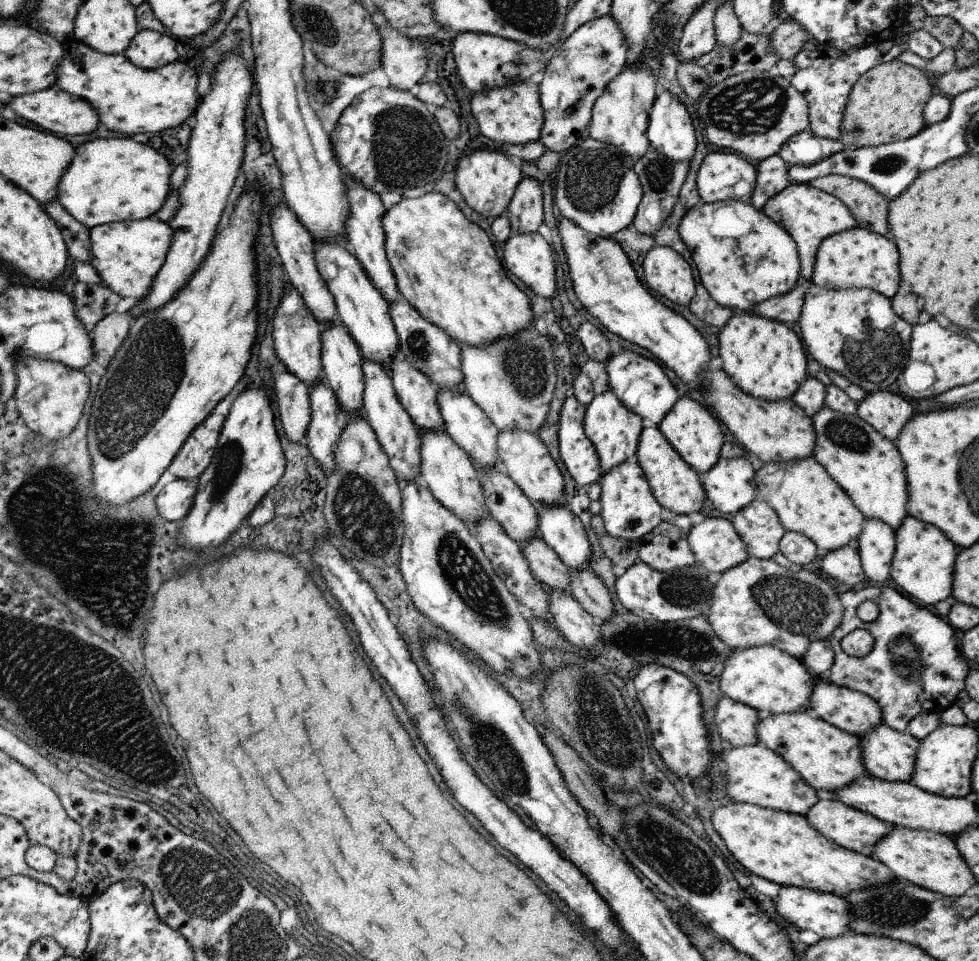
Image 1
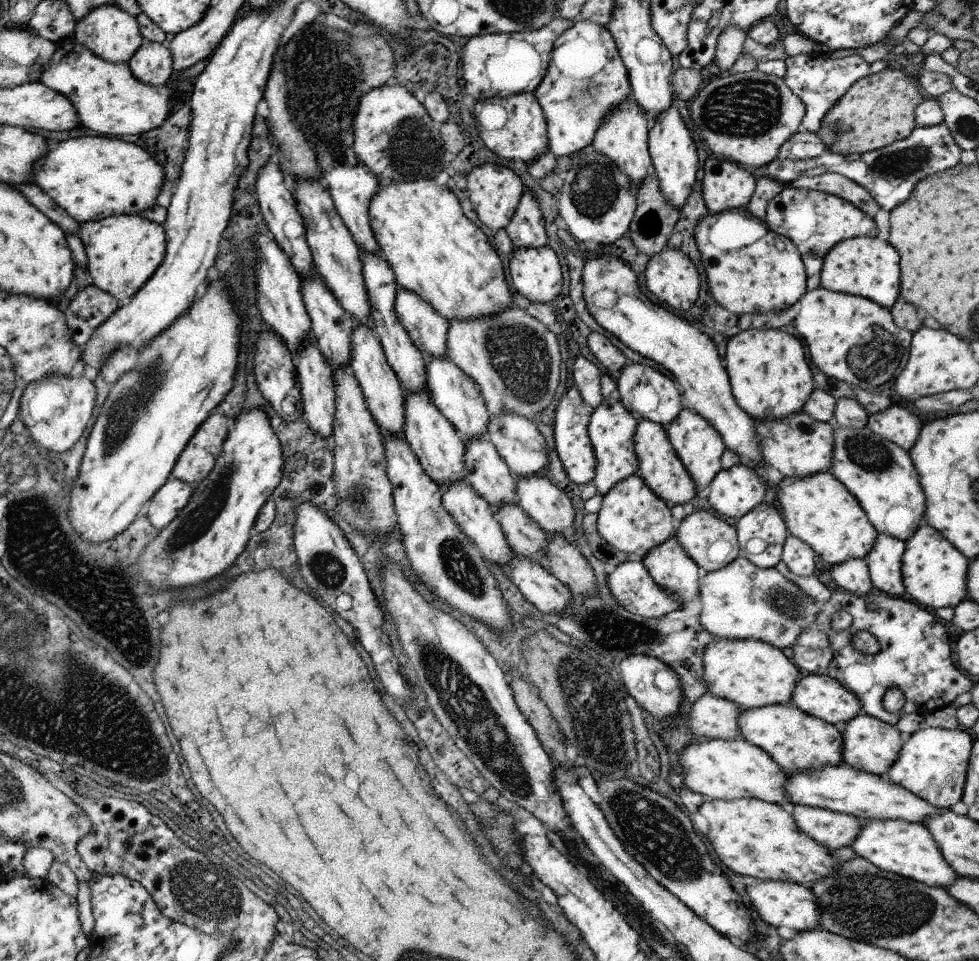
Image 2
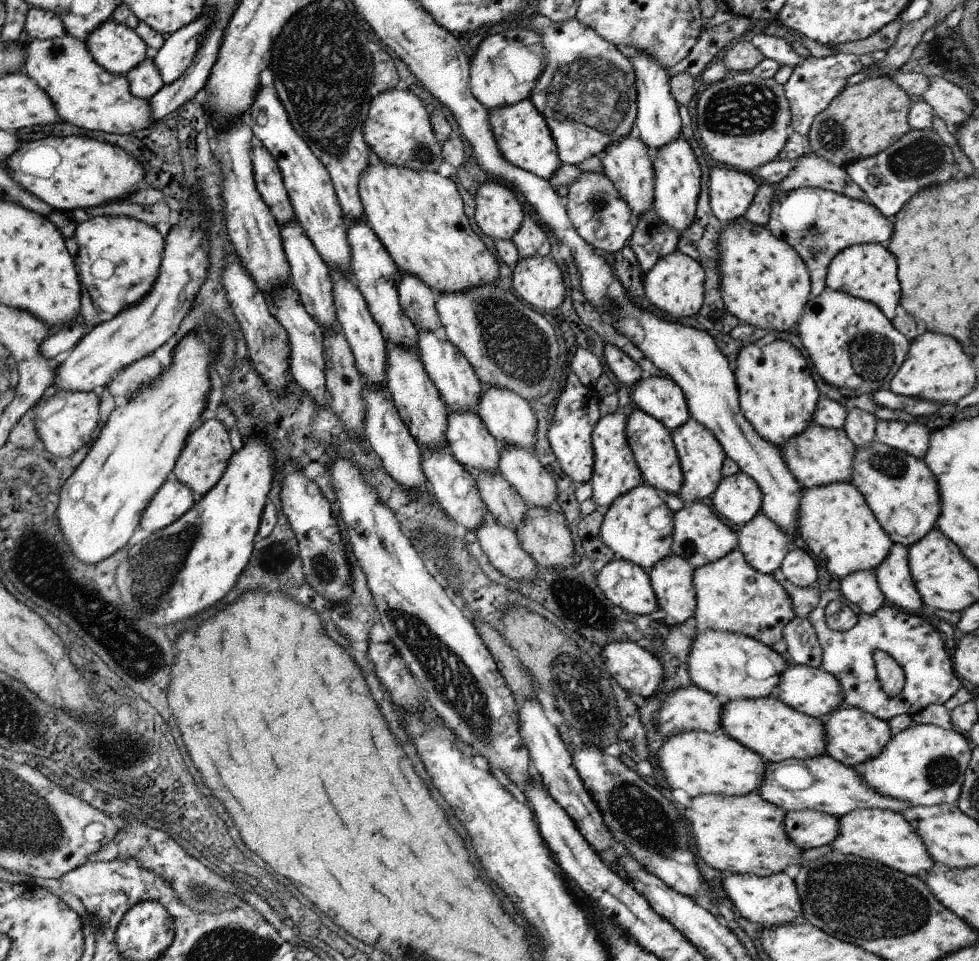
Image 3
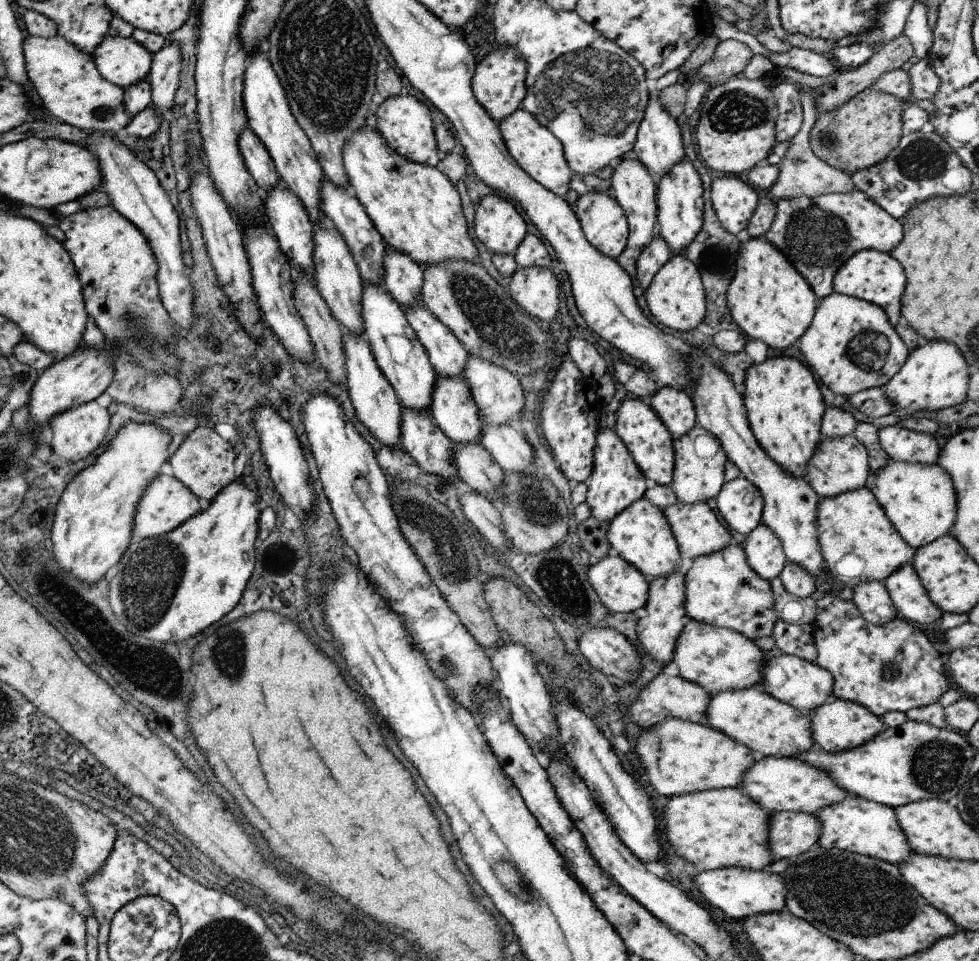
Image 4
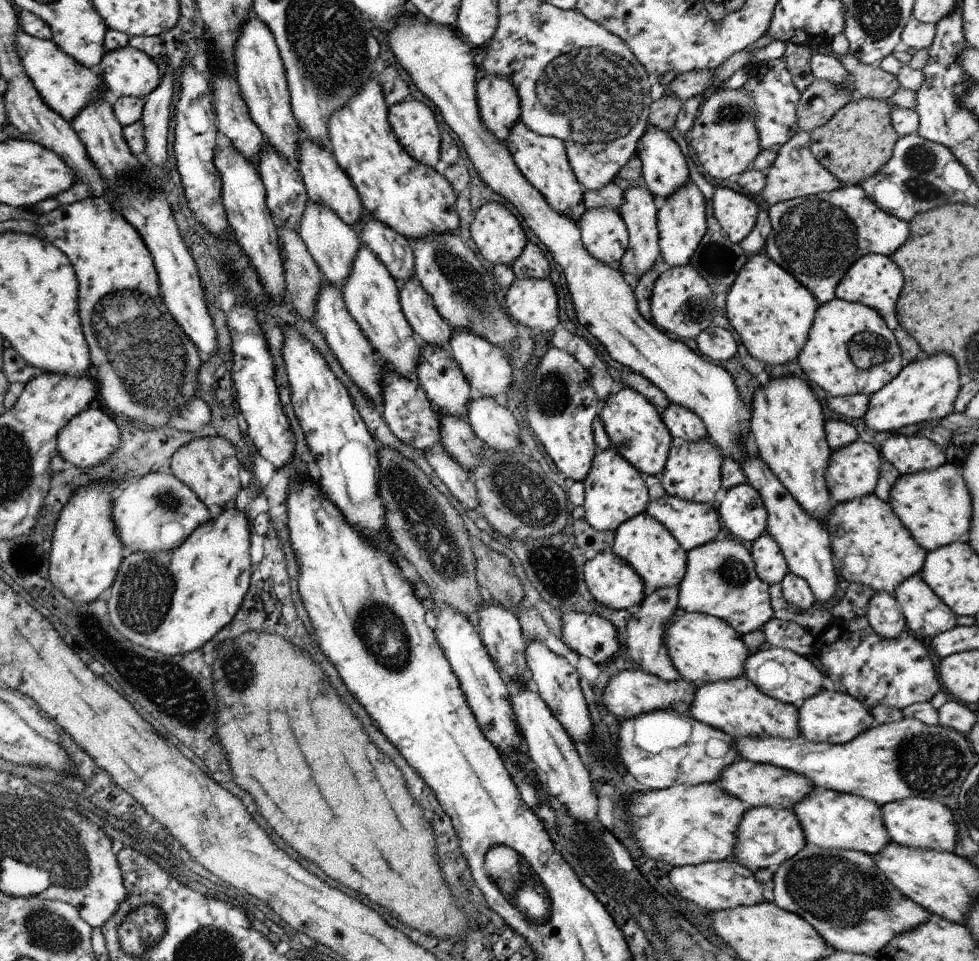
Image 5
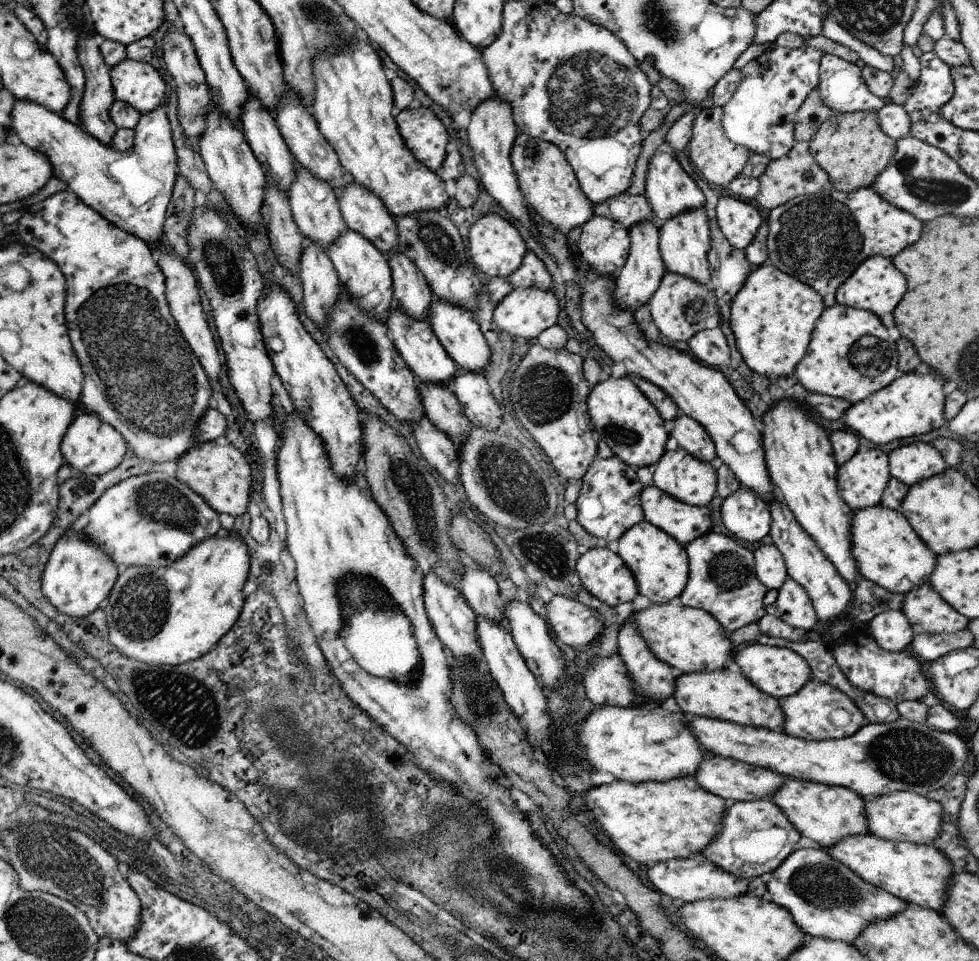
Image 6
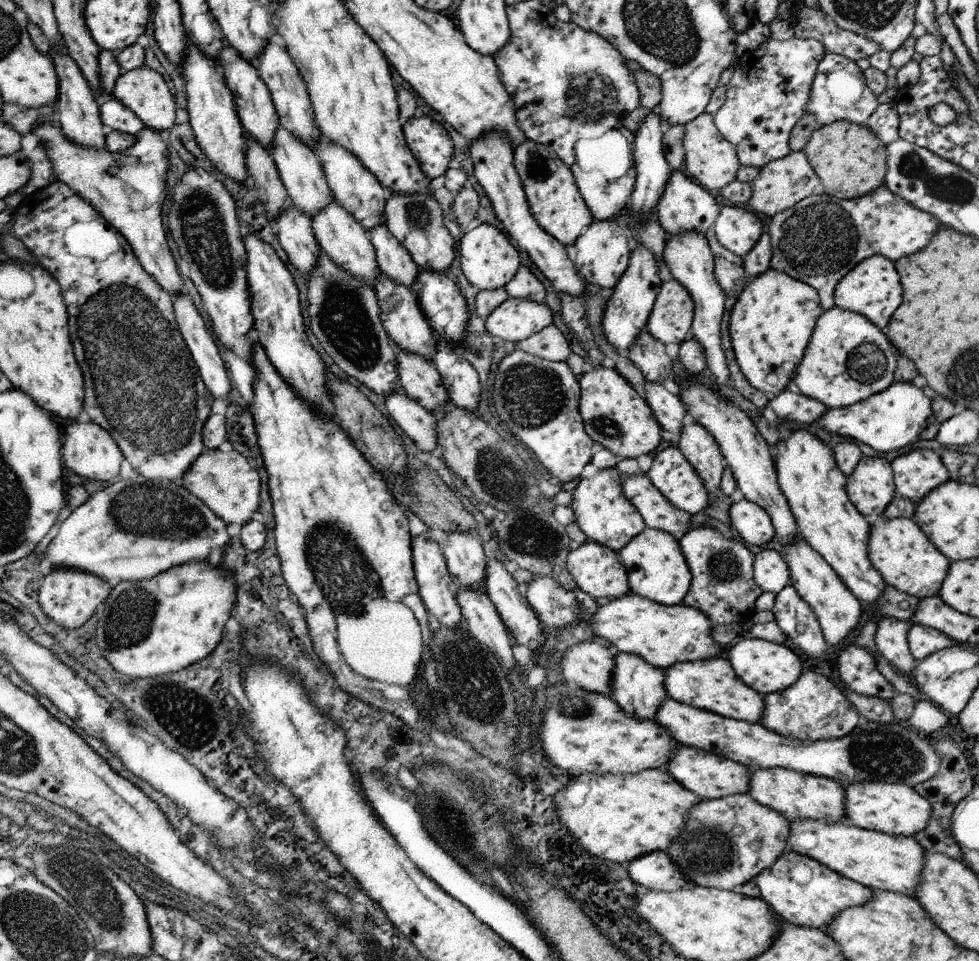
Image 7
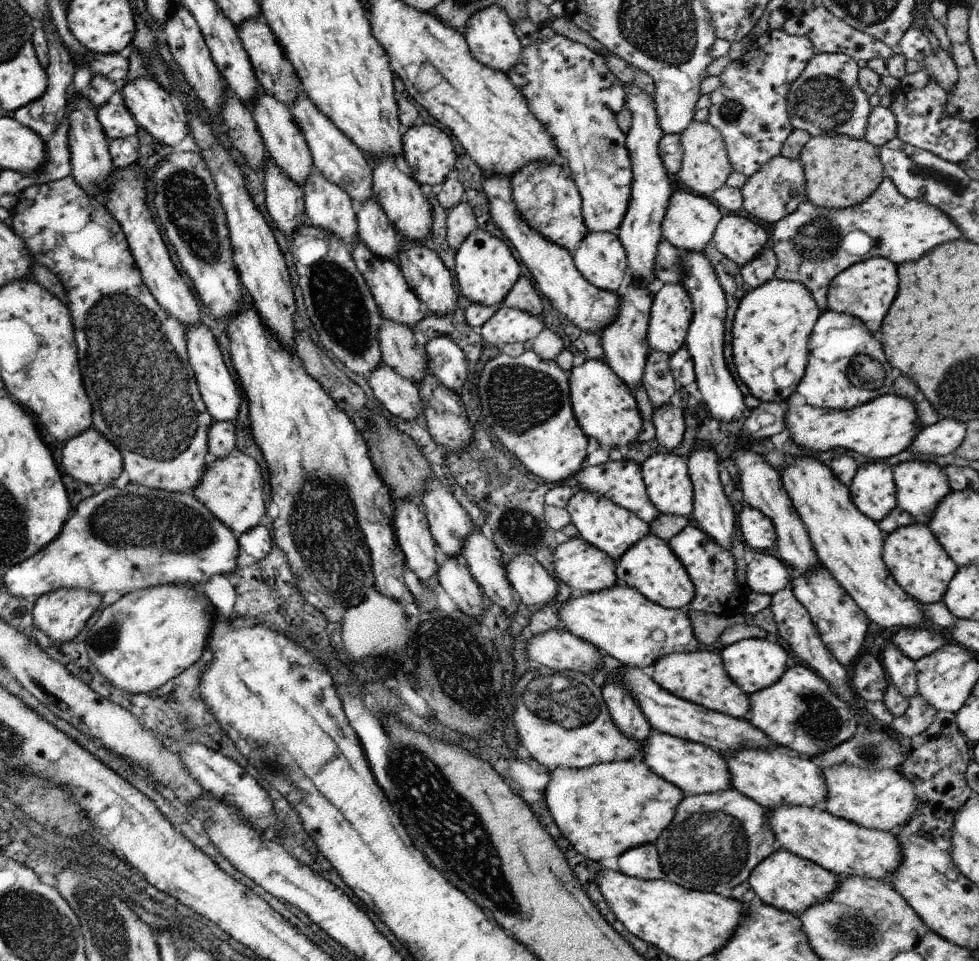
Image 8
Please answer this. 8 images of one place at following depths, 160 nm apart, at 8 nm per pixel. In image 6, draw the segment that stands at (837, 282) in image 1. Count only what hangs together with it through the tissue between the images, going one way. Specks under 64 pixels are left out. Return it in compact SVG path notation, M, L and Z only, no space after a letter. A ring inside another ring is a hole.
M877 255L868 258L858 266L835 293L837 304L872 312L886 329L893 328L894 310L906 292L906 278L894 267L892 260Z

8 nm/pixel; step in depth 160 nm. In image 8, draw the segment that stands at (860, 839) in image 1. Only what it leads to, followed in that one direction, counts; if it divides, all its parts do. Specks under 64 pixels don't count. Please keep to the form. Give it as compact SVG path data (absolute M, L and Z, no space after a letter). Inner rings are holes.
M734 788L684 797L677 806L672 822L654 842L661 858L663 879L679 884L685 889L715 892L730 897L734 886L748 880L756 866L779 849L776 845L777 838L766 816L767 812L766 807Z

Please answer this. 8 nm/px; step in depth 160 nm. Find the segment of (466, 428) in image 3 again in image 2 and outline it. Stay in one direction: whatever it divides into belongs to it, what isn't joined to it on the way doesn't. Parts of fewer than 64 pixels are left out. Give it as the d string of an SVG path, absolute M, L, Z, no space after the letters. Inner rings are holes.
M485 438L465 440L465 467L464 480L478 493L484 500L488 501L490 507L494 508L494 513L498 512L504 505L517 504L517 476L511 473L508 465L499 456L491 441Z

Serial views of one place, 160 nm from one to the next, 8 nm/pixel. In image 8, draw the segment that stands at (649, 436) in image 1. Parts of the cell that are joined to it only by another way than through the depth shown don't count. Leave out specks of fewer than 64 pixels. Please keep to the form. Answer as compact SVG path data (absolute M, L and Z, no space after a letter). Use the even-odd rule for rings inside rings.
M584 360L572 367L569 378L570 400L573 413L584 434L596 445L606 449L627 450L639 443L638 435L644 431L643 419L638 411L634 391L600 360Z

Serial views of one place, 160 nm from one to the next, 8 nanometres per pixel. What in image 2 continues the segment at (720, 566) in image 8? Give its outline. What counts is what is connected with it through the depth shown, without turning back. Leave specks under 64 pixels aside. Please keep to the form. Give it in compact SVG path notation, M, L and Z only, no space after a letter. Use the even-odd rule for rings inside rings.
M740 555L730 564L717 571L710 571L703 577L699 586L702 610L701 625L715 637L720 639L750 639L764 641L780 650L792 648L799 634L814 625L817 614L821 611L819 605L809 594L791 580L784 578L776 567L760 568L747 558Z

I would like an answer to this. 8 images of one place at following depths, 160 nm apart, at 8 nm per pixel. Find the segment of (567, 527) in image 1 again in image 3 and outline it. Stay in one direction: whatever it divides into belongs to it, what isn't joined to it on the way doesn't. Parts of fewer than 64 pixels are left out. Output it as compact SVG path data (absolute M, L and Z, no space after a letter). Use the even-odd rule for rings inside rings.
M502 447L499 472L528 506L554 508L557 484L534 453L518 447Z

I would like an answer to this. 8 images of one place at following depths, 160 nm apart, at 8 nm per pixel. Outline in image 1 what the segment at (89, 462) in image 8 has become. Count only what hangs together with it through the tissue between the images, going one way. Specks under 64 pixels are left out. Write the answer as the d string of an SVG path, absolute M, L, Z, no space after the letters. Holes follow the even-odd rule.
M34 357L20 359L16 364L15 375L17 383L12 401L17 416L26 426L50 440L70 435L78 426L86 406L91 387L90 376L58 361Z

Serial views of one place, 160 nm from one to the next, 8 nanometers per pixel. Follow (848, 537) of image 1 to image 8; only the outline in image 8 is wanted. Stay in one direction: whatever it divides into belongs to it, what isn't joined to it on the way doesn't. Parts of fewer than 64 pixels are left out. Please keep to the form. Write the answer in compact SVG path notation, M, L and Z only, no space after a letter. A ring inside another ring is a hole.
M926 523L902 525L885 535L881 557L902 590L922 605L938 602L959 569Z

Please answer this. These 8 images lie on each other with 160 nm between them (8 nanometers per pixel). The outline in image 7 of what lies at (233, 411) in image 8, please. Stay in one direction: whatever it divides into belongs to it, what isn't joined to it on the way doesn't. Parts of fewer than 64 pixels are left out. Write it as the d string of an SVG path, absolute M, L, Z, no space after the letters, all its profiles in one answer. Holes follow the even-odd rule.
M187 292L174 296L174 309L179 331L195 359L204 384L216 399L225 402L226 395L230 392L230 378L220 358L216 340L206 330L204 320L196 312L196 306L188 298Z

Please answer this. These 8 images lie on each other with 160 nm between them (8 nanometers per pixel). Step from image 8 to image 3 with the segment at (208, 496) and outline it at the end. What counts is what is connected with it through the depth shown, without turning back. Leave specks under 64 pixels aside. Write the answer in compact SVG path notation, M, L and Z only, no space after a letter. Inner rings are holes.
M217 418L204 420L186 440L186 446L175 463L174 474L180 482L191 489L191 492L198 492L200 496L204 496L224 476L232 455L234 448L222 422Z

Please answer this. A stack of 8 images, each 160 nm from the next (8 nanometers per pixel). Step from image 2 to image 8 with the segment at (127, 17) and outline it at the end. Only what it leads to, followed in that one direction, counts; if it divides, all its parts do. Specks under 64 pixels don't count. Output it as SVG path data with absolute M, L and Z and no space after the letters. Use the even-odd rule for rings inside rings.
M142 76L126 83L121 88L121 95L123 103L131 109L132 116L136 117L138 125L147 130L156 140L173 146L190 133L188 124L178 117L178 112L172 105L170 93L152 76Z

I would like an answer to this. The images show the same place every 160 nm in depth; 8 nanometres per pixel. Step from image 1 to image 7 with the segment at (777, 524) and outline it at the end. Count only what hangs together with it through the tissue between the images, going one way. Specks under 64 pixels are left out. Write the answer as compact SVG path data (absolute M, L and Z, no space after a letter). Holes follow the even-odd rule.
M773 549L762 550L754 555L753 580L764 593L777 595L790 584L789 568L782 553Z

